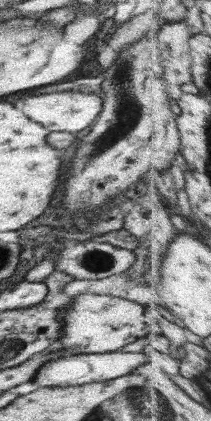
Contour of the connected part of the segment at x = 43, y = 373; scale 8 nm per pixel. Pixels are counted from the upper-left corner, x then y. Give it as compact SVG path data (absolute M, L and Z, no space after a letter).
M118 350L116 352L105 352L105 353L90 353L90 354L73 354L64 355L57 359L49 360L42 366L37 368L36 374L34 375L33 382L41 387L56 387L56 386L78 386L82 384L88 384L92 382L106 382L125 374L131 373L134 369L138 369L142 364L148 360L150 356L143 354L139 350L132 353L131 351Z

